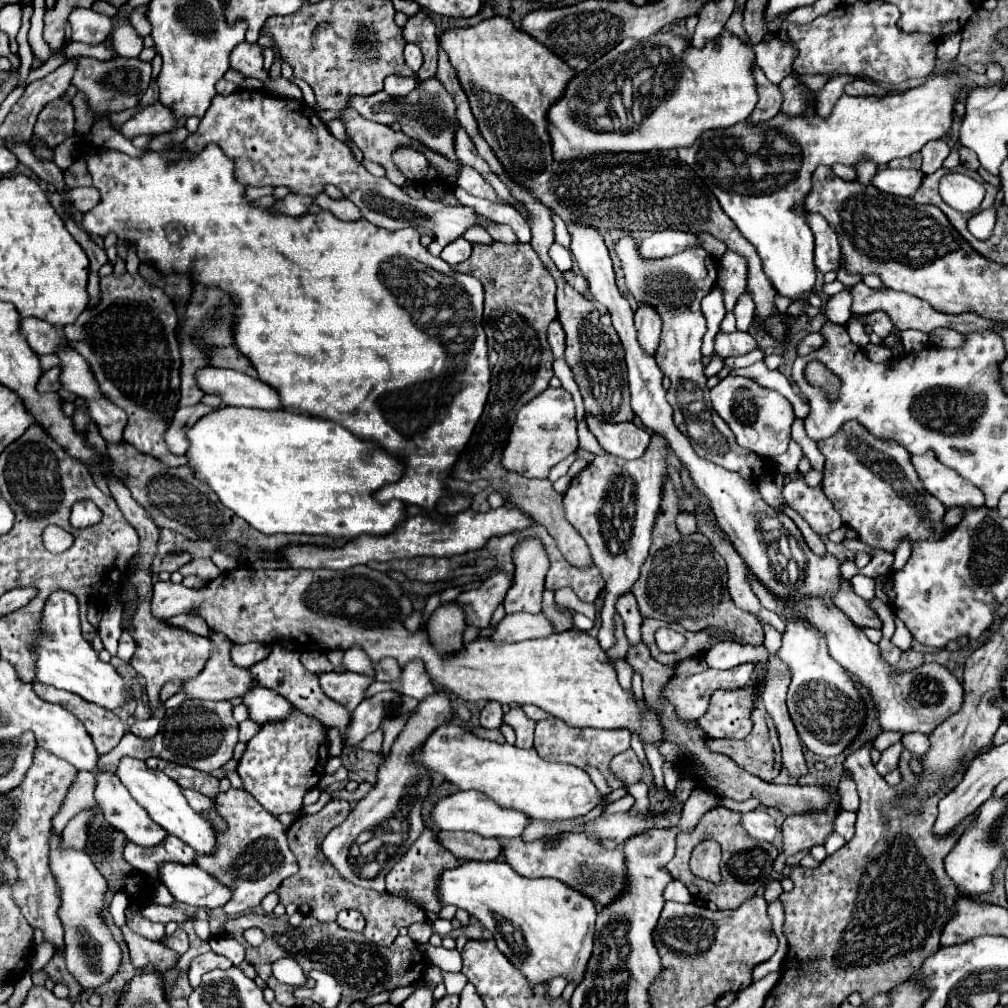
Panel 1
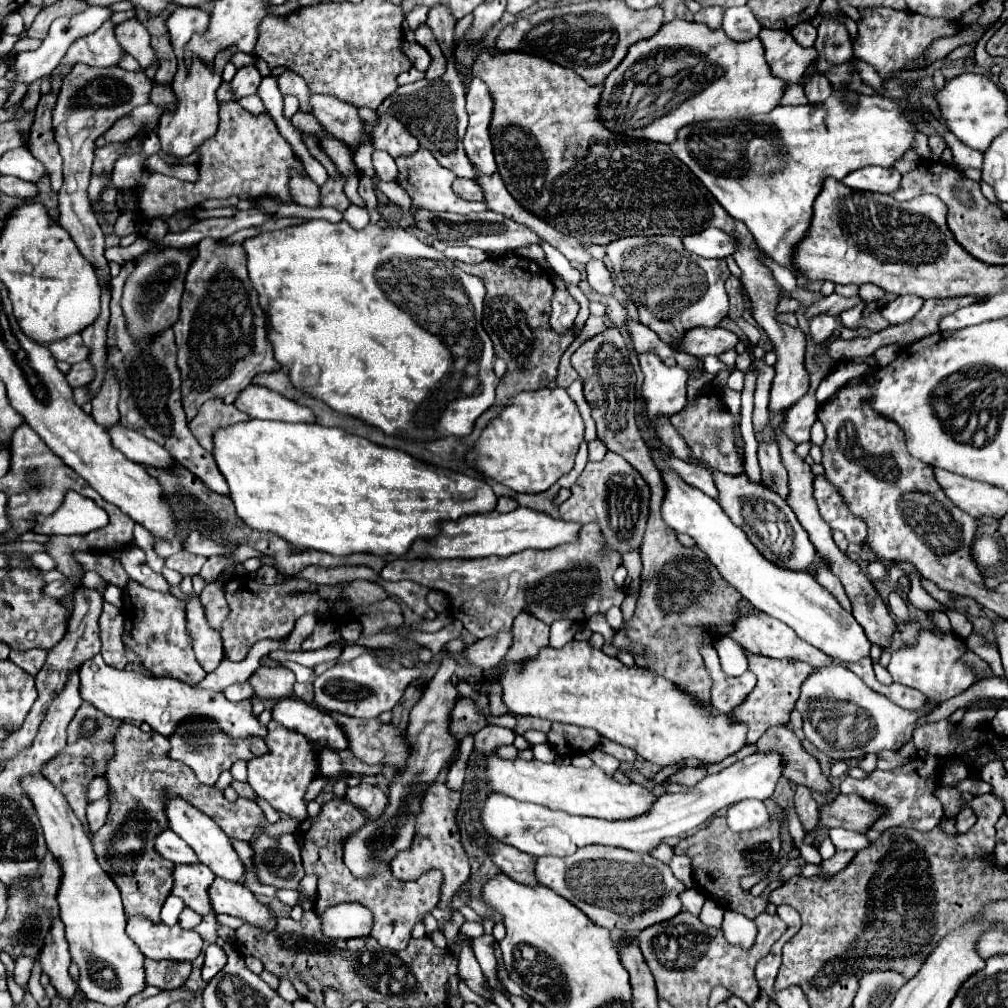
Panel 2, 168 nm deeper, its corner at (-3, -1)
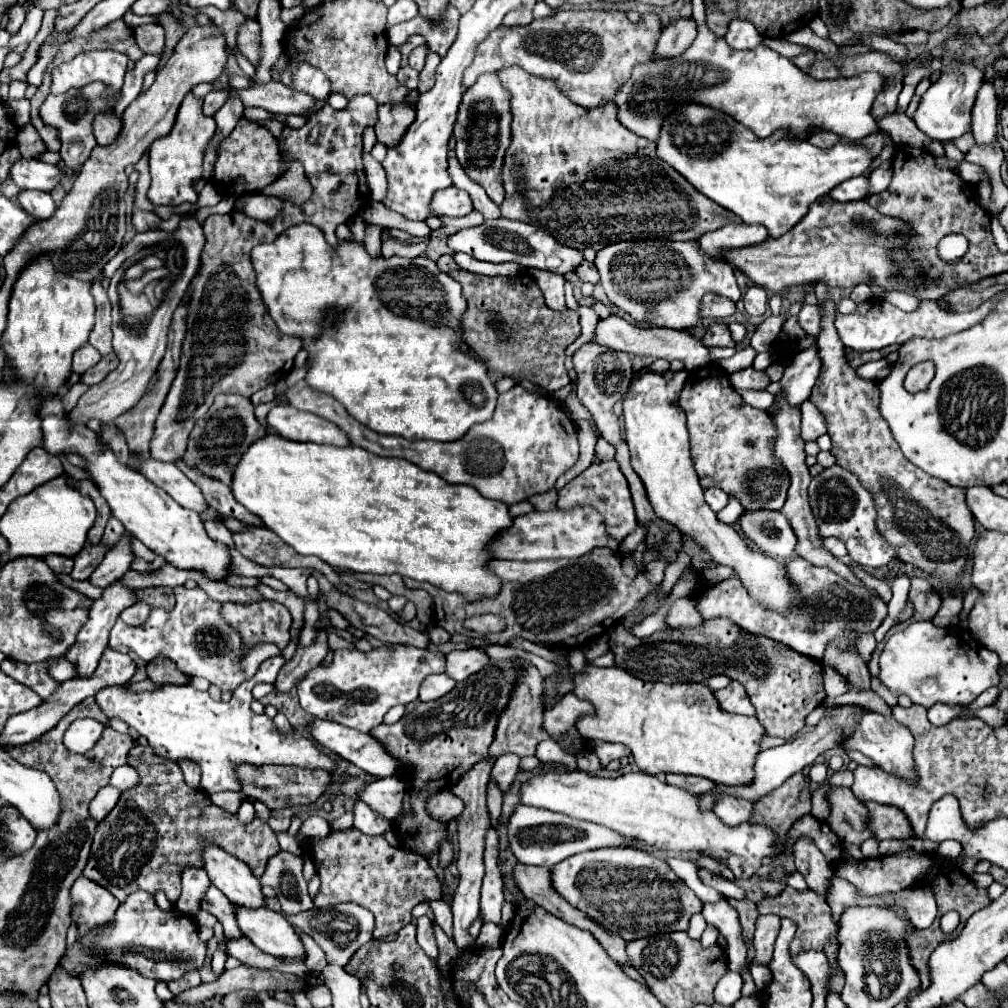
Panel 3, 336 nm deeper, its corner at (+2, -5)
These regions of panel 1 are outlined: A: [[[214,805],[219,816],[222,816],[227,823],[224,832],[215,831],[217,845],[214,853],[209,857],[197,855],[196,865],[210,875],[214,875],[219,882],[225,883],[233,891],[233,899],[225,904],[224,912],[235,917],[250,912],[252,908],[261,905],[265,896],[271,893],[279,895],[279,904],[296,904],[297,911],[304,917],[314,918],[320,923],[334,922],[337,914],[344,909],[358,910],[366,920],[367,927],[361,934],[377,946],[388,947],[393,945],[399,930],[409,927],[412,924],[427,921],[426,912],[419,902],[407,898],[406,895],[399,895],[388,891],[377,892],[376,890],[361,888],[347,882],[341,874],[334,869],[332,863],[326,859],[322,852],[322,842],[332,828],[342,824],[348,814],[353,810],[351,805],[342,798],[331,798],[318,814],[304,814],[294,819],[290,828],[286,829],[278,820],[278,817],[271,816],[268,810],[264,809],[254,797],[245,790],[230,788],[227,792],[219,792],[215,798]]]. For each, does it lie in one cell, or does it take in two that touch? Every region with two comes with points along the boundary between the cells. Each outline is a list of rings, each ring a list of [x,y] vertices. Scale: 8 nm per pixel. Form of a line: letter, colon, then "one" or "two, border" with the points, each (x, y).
A: two, border (287, 829), (287, 843), (295, 858), (297, 870), (275, 892)

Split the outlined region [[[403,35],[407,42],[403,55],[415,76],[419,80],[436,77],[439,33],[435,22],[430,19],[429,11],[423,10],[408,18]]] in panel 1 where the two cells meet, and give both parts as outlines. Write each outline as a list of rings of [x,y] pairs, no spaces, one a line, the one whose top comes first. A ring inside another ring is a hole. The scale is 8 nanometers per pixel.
[[[423,10],[408,18],[403,28],[403,35],[407,43],[417,44],[423,55],[422,67],[415,76],[419,80],[436,77],[440,48],[439,33],[435,22],[430,19],[429,11]]]
[[[406,43],[403,55],[406,64],[410,67],[410,69],[412,69],[412,72],[418,72],[418,70],[420,70],[420,67],[422,67],[423,55],[417,44]]]

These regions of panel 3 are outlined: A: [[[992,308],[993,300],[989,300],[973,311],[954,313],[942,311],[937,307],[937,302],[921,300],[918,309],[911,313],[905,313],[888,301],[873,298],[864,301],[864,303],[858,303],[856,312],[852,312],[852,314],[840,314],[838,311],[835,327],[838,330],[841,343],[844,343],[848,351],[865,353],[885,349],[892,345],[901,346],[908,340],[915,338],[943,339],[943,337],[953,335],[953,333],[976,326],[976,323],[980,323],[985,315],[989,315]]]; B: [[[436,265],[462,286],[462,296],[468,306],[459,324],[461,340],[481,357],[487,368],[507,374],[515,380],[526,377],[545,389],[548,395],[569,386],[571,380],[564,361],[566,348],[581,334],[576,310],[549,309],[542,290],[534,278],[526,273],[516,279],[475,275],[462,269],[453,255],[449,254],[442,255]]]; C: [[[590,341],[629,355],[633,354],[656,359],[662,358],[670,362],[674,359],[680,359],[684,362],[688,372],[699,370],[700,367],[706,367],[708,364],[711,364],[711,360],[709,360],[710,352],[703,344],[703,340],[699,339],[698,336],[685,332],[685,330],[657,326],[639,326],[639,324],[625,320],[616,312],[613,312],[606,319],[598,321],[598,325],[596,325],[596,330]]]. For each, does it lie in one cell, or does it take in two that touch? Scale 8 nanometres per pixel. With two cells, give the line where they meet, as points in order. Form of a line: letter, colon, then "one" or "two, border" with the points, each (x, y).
A: one
B: one
C: one

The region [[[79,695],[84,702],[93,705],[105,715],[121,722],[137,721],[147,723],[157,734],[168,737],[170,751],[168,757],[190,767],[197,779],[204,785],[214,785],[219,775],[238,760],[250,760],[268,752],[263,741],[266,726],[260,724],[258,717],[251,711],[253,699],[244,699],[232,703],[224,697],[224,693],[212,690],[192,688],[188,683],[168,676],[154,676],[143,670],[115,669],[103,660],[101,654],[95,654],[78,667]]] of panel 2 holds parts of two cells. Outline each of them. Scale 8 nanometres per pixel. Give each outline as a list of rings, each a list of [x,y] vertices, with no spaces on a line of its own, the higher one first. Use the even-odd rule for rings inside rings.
[[[95,654],[94,657],[88,659],[80,667],[78,667],[78,685],[79,695],[84,702],[93,705],[105,715],[117,719],[121,722],[137,721],[147,723],[151,729],[157,734],[168,737],[172,735],[173,730],[176,730],[181,722],[187,721],[188,718],[202,717],[209,718],[210,721],[218,723],[221,731],[230,736],[230,738],[264,738],[266,735],[266,726],[260,724],[258,717],[254,716],[251,711],[253,699],[244,699],[239,703],[232,703],[224,697],[224,693],[215,692],[212,690],[200,690],[192,688],[188,683],[178,679],[172,679],[168,676],[154,676],[143,670],[127,670],[115,669],[109,666],[103,660],[101,654]]]
[[[202,717],[188,718],[187,721],[181,722],[176,726],[176,730],[173,730],[172,735],[168,736],[168,739],[170,742],[168,757],[190,767],[201,783],[210,786],[214,785],[219,775],[229,770],[235,761],[240,759],[248,761],[268,752],[263,738],[256,736],[230,738],[221,731],[218,723]]]

